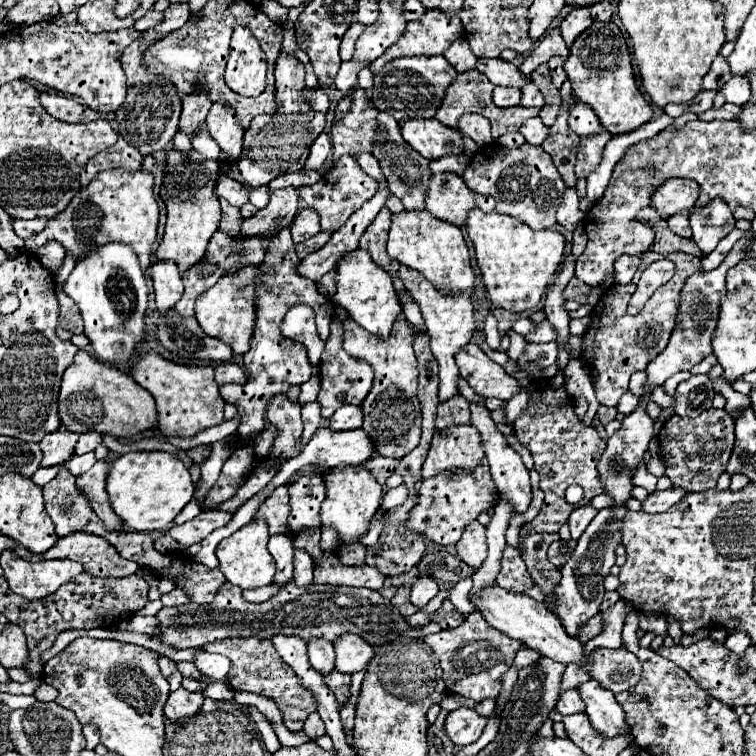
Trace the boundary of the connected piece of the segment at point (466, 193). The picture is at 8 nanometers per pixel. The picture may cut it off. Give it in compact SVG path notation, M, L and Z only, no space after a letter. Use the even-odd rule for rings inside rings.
M438 173L432 175L430 189L426 193L426 211L434 217L448 221L456 227L462 227L468 219L468 211L480 207L482 211L494 209L494 199L472 193L460 175Z

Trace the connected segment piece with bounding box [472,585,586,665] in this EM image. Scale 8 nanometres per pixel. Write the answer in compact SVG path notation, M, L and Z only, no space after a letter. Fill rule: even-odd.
M494 585L492 589L486 589L480 597L472 599L472 603L476 605L476 609L482 611L482 615L494 629L506 633L512 639L522 641L526 647L538 649L542 655L546 655L558 663L564 663L564 665L568 665L568 663L586 665L584 645L578 639L568 637L568 633L564 633L560 619L552 611L548 611L544 603L538 603L532 597L526 597L522 593L510 593L498 585Z

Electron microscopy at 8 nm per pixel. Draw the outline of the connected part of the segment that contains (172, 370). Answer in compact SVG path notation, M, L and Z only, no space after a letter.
M146 353L134 361L134 365L130 367L130 373L156 399L158 429L162 435L188 439L188 437L196 437L196 433L212 427L212 423L224 421L224 399L220 397L220 387L214 381L214 367L210 367L210 365L178 365L178 363L166 361L164 357L156 355L156 353Z

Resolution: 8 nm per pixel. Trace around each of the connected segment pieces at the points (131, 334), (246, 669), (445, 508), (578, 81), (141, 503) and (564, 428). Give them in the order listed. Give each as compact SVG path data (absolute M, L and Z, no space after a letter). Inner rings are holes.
M108 243L96 251L90 251L86 259L76 263L68 281L62 285L62 291L80 307L84 317L84 335L90 339L96 357L106 363L128 363L136 345L144 339L144 313L148 309L146 277L140 271L136 253L124 243Z
M250 637L250 639L224 639L224 641L216 641L216 643L206 645L204 651L222 653L232 661L232 669L228 673L228 681L230 681L232 689L252 691L252 693L266 695L266 697L274 699L276 705L280 707L280 711L284 713L284 725L288 727L288 731L292 731L292 733L302 731L302 725L304 725L306 717L312 711L316 711L314 695L302 687L302 683L296 677L294 669L290 665L286 665L282 661L282 657L276 653L272 641L260 641L256 637Z
M480 463L472 473L442 473L432 479L424 479L420 487L418 505L410 511L408 527L422 533L438 545L454 545L464 533L466 525L472 523L482 511L488 511L496 505L498 491L488 473L488 463Z
M594 23L580 33L570 47L570 57L564 61L564 71L572 83L574 97L590 105L610 133L628 133L650 121L652 107L636 87L628 45L618 25Z
M130 451L118 457L108 473L106 491L114 513L134 531L166 531L194 495L186 465L166 451Z
M548 381L534 383L528 409L512 423L514 435L524 447L528 447L528 451L534 457L534 469L540 473L540 489L546 495L540 515L528 523L528 529L524 533L530 533L530 531L532 533L538 533L538 531L558 533L560 527L568 521L572 509L587 504L592 497L604 491L598 479L596 463L602 451L606 449L606 441L598 435L594 427L584 425L582 419L574 413L572 401L566 395L564 387L550 389L544 385L548 385ZM572 483L578 483L584 490L584 497L576 506L568 505L564 501L564 489Z

